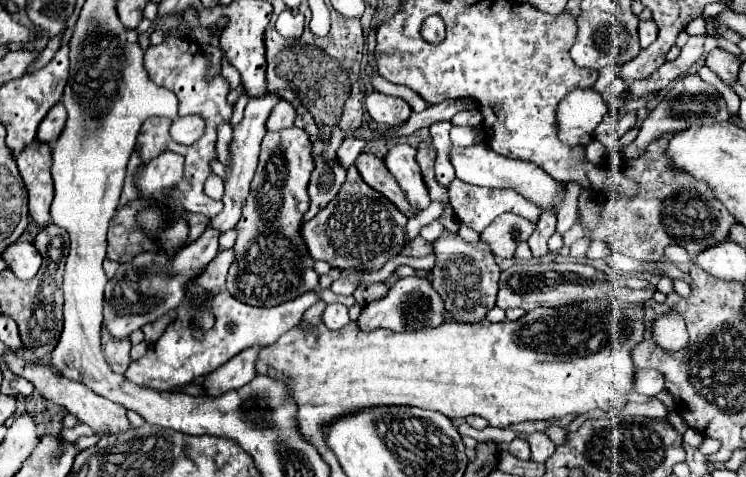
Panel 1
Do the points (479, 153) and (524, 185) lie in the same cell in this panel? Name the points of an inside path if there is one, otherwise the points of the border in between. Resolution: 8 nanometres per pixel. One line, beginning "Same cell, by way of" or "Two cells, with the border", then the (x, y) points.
Same cell, by way of (500, 167)

